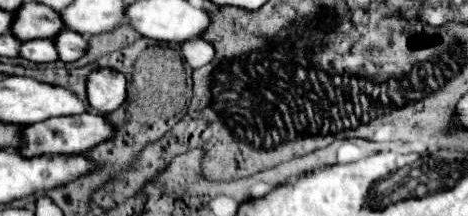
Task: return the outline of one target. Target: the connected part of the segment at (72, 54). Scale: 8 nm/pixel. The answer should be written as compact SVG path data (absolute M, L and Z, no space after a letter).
M69 28L63 30L55 38L55 44L59 50L59 60L63 60L63 62L79 60L81 56L85 56L85 52L89 48L89 42L83 36L79 36L79 32L71 32Z

